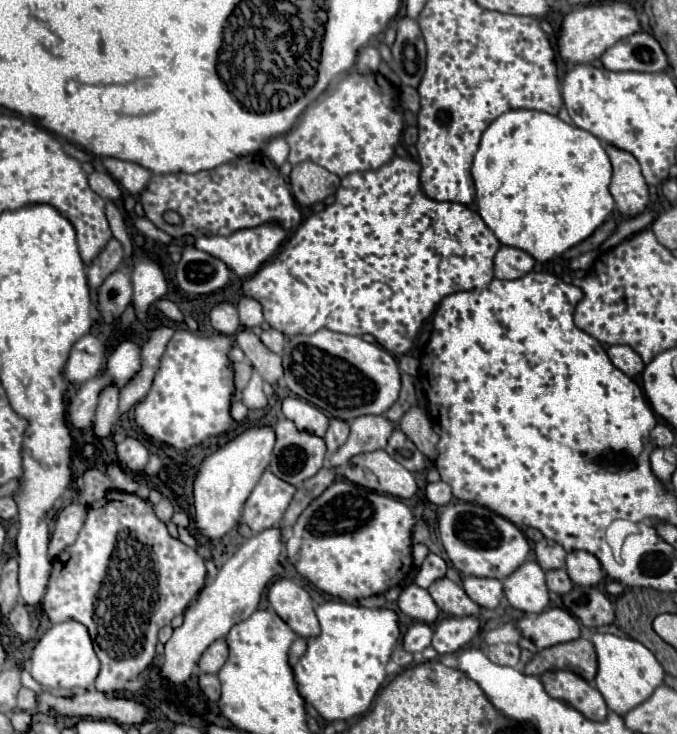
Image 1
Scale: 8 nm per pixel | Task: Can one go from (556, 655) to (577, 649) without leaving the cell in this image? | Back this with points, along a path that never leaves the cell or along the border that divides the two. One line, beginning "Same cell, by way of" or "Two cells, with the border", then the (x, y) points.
Same cell, by way of (566, 649)

